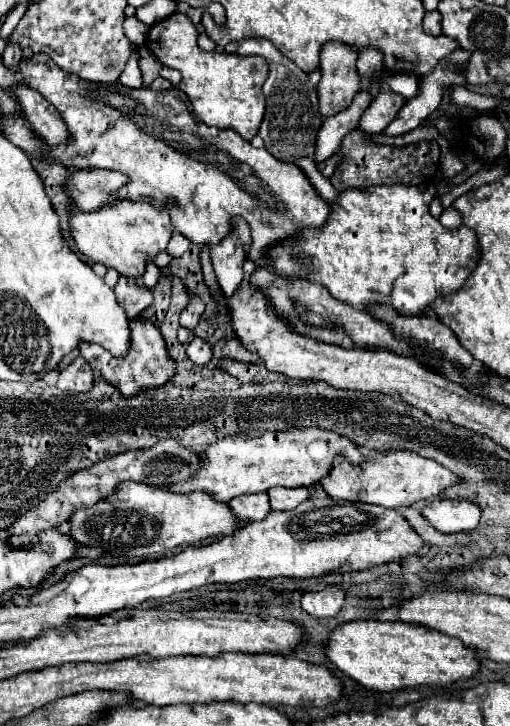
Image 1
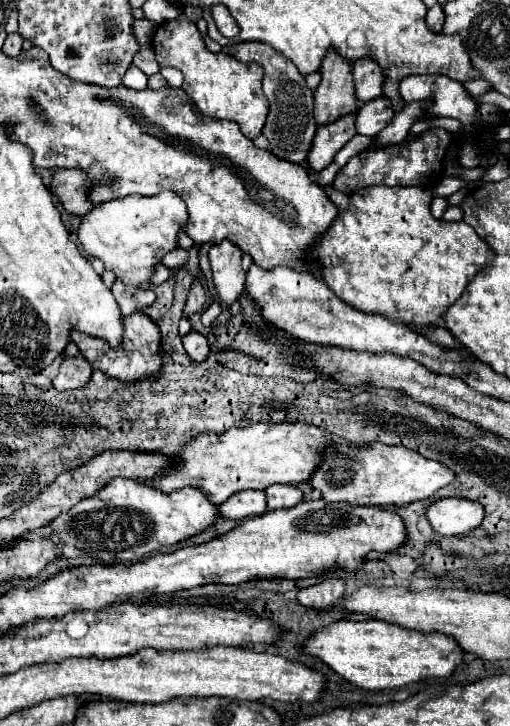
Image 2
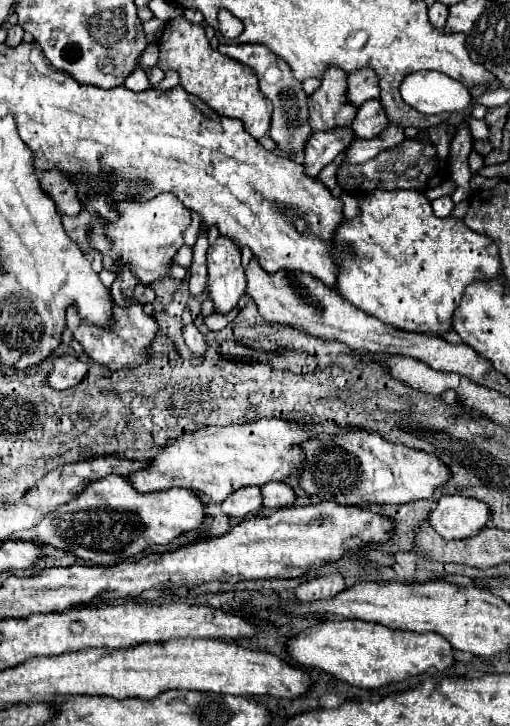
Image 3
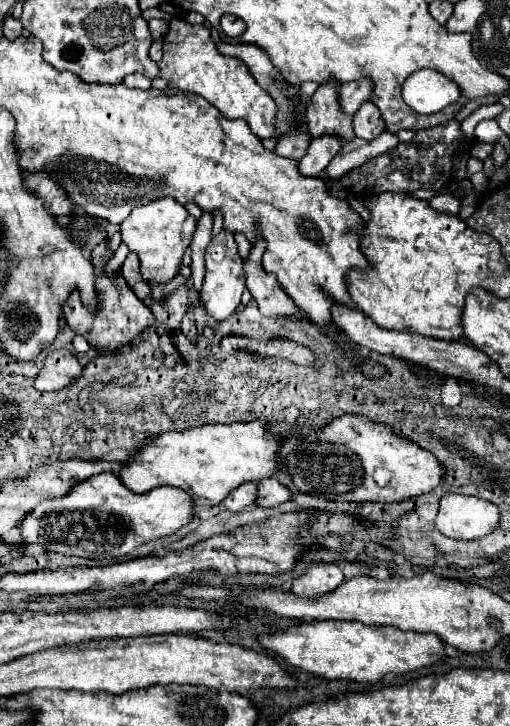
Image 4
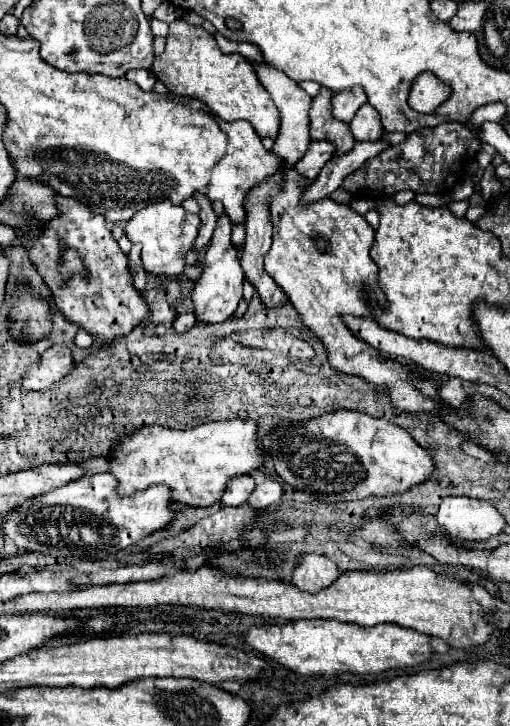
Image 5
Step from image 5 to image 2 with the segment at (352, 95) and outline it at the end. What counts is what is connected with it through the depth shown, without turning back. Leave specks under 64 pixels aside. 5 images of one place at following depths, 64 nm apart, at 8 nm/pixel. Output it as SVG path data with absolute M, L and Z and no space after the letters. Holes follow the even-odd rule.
M372 58L358 60L354 64L354 82L356 82L356 98L360 102L374 100L382 96L382 82L384 74L380 72L380 66Z

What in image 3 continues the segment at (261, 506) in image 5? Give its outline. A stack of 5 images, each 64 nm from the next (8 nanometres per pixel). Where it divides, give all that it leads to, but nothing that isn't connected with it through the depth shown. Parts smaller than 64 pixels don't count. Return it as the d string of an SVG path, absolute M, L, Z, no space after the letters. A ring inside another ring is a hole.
M284 482L264 484L262 496L264 496L264 508L284 508L296 502L296 492Z

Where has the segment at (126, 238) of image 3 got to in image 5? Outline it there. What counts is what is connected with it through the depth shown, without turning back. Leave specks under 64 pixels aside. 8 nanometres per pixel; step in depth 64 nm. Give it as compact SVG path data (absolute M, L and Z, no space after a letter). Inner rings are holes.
M162 200L134 212L134 216L126 222L126 236L132 244L142 244L142 264L148 274L160 278L176 278L182 274L182 260L188 250L192 250L194 240L198 236L200 218L196 214L186 212L182 206L174 206L170 200Z

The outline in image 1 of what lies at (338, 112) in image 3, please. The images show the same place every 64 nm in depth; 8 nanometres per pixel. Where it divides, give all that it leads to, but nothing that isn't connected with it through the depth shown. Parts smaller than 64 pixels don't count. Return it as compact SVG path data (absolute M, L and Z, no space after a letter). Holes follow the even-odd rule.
M330 40L320 54L322 80L318 82L320 114L332 116L350 106L360 90L360 74L356 72L356 48Z

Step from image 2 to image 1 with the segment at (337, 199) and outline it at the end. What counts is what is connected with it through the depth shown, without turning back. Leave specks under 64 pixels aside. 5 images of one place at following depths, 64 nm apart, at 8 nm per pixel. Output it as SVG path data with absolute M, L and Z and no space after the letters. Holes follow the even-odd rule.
M240 40L236 54L240 56L248 56L248 54L258 54L264 56L268 66L270 66L270 76L264 84L264 96L266 96L266 112L264 112L264 120L260 124L260 136L264 140L264 148L278 160L282 162L290 162L296 164L312 182L312 186L316 188L316 192L328 200L334 202L336 200L336 190L330 184L328 178L324 178L320 174L320 170L316 168L316 160L314 160L314 150L316 150L316 136L318 130L322 126L322 116L318 110L318 94L316 94L316 86L310 86L308 74L302 72L292 60L288 60L286 56L282 56L282 52L270 42L270 40Z

